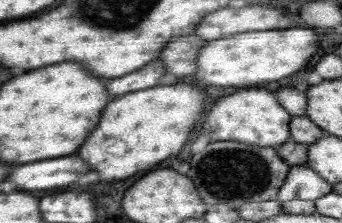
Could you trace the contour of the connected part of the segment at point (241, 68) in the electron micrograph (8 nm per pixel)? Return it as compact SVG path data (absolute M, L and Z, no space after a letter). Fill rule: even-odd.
M295 27L279 31L238 33L227 39L209 41L198 51L195 79L205 85L223 87L253 87L261 81L279 81L303 69L319 51L319 35L313 29ZM317 47L317 49L315 49Z

